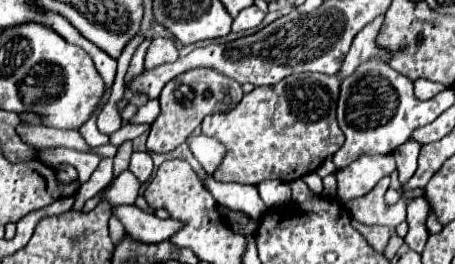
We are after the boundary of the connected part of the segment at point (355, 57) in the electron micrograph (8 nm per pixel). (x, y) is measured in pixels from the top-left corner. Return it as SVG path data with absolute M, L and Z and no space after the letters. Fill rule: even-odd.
M378 16L376 20L372 20L368 26L364 26L364 28L356 34L356 38L354 38L354 42L352 42L352 46L350 46L350 52L348 52L348 56L346 56L344 64L342 64L342 70L340 70L340 74L338 74L340 78L350 76L350 72L354 72L354 70L358 68L358 64L366 62L370 56L380 56L384 62L388 60L386 52L382 52L382 48L378 48L378 46L374 44L380 26L382 26L382 16Z

